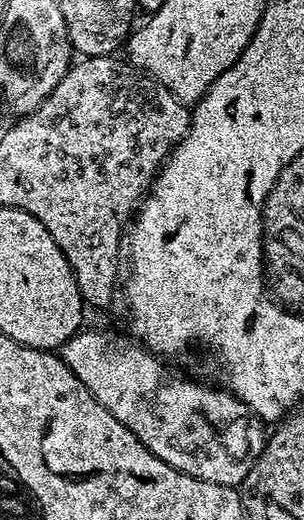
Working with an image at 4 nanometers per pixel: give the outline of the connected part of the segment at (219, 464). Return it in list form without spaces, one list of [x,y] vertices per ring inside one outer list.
[[[87,329],[75,333],[69,341],[65,341],[58,355],[88,388],[90,395],[94,395],[94,399],[98,399],[98,403],[102,403],[102,407],[106,407],[106,411],[110,411],[110,415],[118,419],[118,423],[134,431],[140,442],[154,455],[158,455],[162,463],[170,463],[170,467],[186,475],[194,475],[194,479],[202,479],[206,483],[239,487],[266,444],[266,425],[260,420],[260,416],[250,411],[250,407],[239,401],[229,390],[175,377],[157,354],[145,349],[135,340],[127,336],[111,337],[96,329]]]

